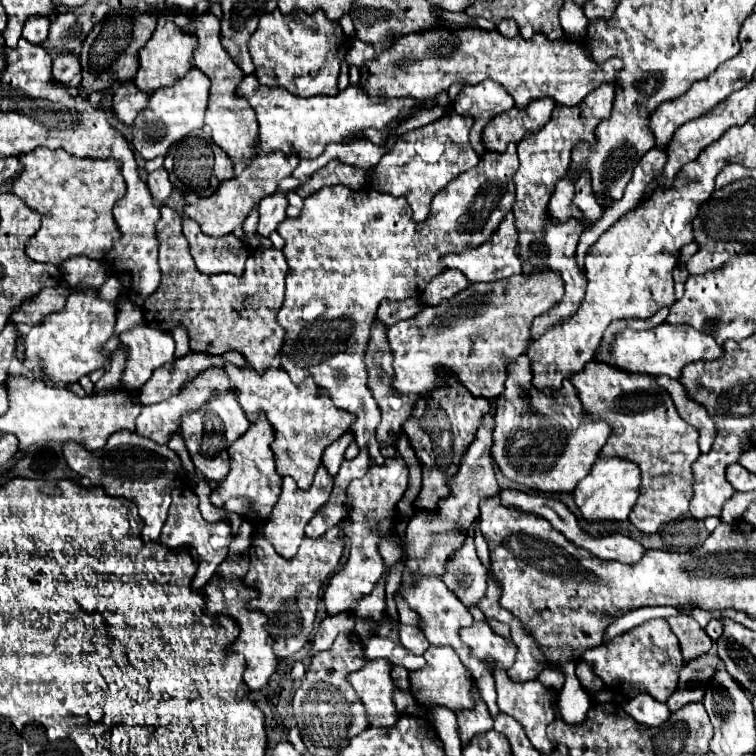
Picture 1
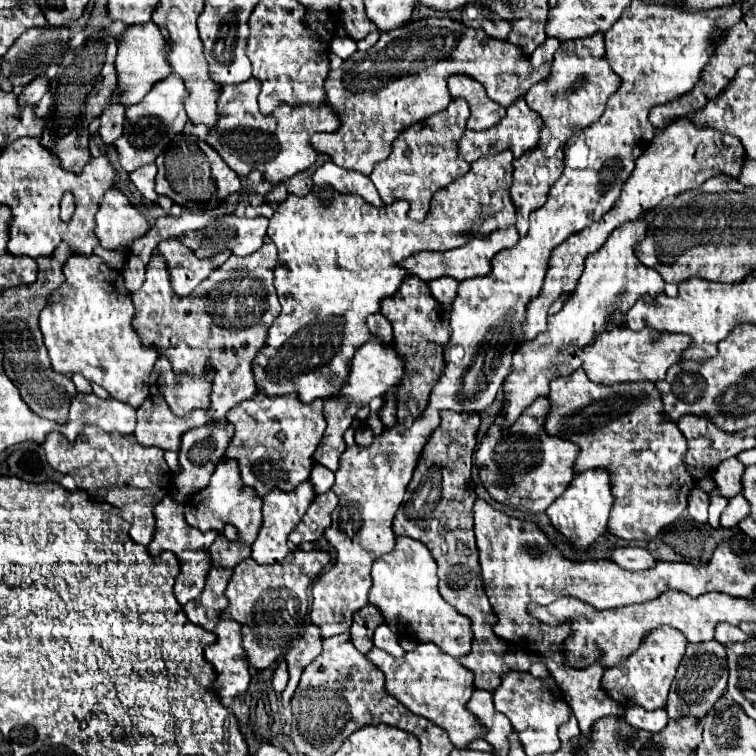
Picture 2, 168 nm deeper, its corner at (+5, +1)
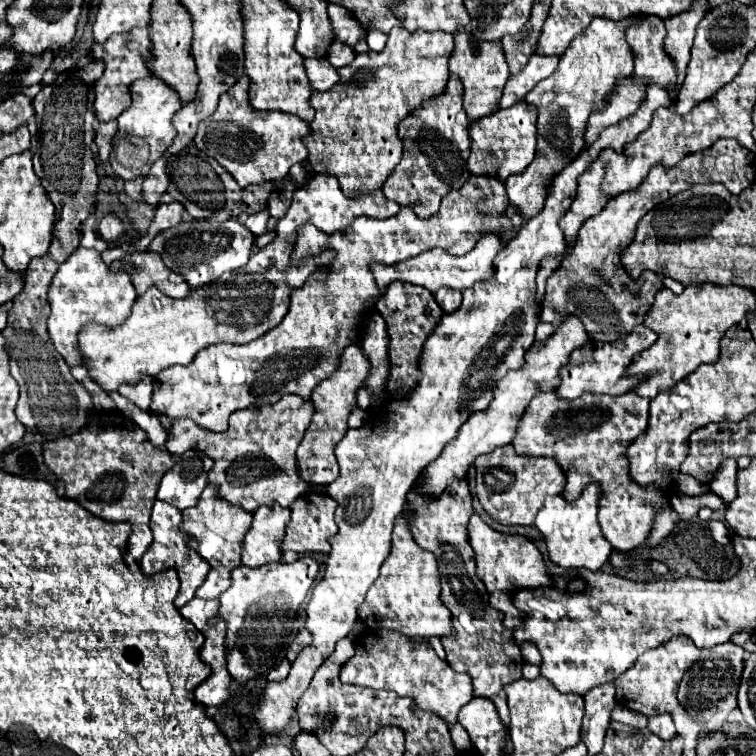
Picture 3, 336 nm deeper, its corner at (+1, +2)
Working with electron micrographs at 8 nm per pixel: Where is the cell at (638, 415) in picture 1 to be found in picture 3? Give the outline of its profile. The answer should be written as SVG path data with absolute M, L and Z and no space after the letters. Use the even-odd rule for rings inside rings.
M544 392L544 394L536 394L536 398L532 398L532 402L528 404L528 410L524 412L520 424L518 424L518 432L516 438L512 440L512 446L516 450L516 454L524 454L524 456L550 456L556 458L558 466L564 470L566 474L566 486L562 490L564 498L574 500L578 496L578 492L584 490L584 486L588 486L590 482L596 482L600 486L602 498L600 498L600 526L602 532L606 536L606 540L616 548L616 550L634 550L638 548L654 522L654 516L660 508L670 506L670 498L656 490L654 486L642 488L638 484L634 484L628 478L628 458L626 458L626 448L628 444L638 438L640 434L644 434L644 430L648 428L648 398L640 398L634 392L622 394L622 396L598 396L598 394L582 394L580 398L566 402L562 398L556 396L556 392Z

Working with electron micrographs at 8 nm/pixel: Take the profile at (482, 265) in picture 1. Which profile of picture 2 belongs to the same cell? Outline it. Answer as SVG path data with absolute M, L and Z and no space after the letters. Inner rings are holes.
M514 225L506 227L506 229L496 229L492 231L488 237L484 239L472 239L470 243L466 243L464 247L458 247L458 249L450 249L450 251L444 251L444 253L434 253L434 251L422 251L422 253L416 253L412 257L408 257L406 261L402 261L400 265L404 269L408 269L412 275L420 277L422 281L430 281L434 277L442 277L442 275L450 275L458 281L464 281L464 279L472 279L472 277L480 277L480 275L488 275L488 271L492 271L492 257L502 251L502 249L508 249L508 247L514 247L518 243L518 231Z

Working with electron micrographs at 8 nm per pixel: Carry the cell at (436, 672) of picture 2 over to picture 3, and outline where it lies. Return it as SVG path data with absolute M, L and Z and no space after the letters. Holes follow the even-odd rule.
M386 628L366 630L354 638L354 656L342 664L340 680L344 684L394 690L400 696L410 696L418 708L436 712L448 724L457 722L460 708L472 700L472 682L468 674L454 672L448 662L436 656L430 644L418 644L408 636Z

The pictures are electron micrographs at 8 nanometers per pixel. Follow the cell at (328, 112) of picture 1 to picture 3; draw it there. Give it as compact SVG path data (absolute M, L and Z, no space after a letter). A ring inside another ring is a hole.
M244 76L232 90L222 94L214 114L200 122L194 144L202 154L220 162L240 186L250 186L282 180L292 164L307 160L308 151L301 140L306 134L308 124L292 114L254 110L248 102L248 76Z

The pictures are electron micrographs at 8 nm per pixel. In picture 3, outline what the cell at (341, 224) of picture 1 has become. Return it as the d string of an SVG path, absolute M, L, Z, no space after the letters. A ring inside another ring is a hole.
M470 176L460 188L442 198L440 210L428 220L419 219L412 208L402 206L400 212L386 220L360 216L346 232L326 236L312 224L298 232L292 264L304 256L316 256L324 248L336 250L336 260L330 266L316 270L302 288L292 290L290 310L286 318L268 334L248 344L212 344L202 348L188 366L172 366L154 378L150 410L170 418L190 418L210 432L224 432L232 412L248 406L276 404L284 394L298 394L310 400L312 390L332 374L340 364L342 348L358 336L358 322L368 300L380 296L374 282L370 262L396 264L430 248L448 250L448 254L468 254L482 234L496 228L508 228L508 218L502 218L508 208L506 188L496 178ZM196 408L204 408L202 420L196 418Z

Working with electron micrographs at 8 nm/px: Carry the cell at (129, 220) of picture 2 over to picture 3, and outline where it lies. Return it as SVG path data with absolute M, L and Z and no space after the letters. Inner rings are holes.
M114 214L104 216L104 220L100 222L100 234L102 234L102 238L108 240L108 242L118 240L118 238L122 236L122 232L124 232L124 226L122 226L122 222L120 222Z

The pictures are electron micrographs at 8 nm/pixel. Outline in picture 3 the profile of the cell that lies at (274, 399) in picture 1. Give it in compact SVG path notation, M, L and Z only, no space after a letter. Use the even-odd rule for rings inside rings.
M288 394L272 406L238 410L230 418L230 428L220 434L200 430L200 426L188 418L170 420L166 450L170 454L182 454L186 450L200 450L208 454L214 460L214 468L208 472L210 484L218 488L220 498L242 506L246 512L254 512L258 506L272 508L276 502L286 508L308 490L296 470L294 454L308 424L312 422L312 416L314 408L310 402Z

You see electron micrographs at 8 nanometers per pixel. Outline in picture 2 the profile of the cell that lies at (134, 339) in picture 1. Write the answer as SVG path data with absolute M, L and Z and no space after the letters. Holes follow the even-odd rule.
M72 255L64 263L66 281L48 297L40 313L40 331L50 355L52 369L60 375L80 373L104 387L110 397L140 407L150 395L150 373L160 357L156 347L140 343L132 331L134 305L122 283L122 275L96 255Z

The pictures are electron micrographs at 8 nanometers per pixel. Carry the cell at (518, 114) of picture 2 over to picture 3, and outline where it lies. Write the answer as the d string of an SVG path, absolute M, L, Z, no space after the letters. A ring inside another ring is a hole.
M518 102L516 106L498 110L488 118L480 118L480 122L472 122L470 124L472 146L470 146L468 170L474 176L484 174L484 176L500 178L500 182L504 182L510 174L524 172L524 168L534 160L536 154L537 116L536 106L528 102Z

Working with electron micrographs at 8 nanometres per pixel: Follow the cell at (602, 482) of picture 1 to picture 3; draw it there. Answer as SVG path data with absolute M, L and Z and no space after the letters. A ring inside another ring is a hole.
M590 484L584 488L582 496L576 498L574 502L566 502L562 496L552 496L552 498L548 498L548 502L544 502L534 524L546 542L550 562L554 562L562 568L588 568L588 570L602 568L602 564L608 560L608 556L612 552L612 546L604 538L598 518L596 518L598 500L600 500L598 486Z

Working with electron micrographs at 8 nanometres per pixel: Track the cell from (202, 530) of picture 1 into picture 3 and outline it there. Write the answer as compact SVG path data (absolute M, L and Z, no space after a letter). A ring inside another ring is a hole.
M156 500L154 508L152 508L152 516L150 516L150 528L152 528L154 540L140 560L140 570L144 570L144 574L156 574L156 572L168 570L168 568L174 568L178 572L180 590L178 590L178 596L176 596L176 602L174 602L176 608L182 608L190 598L194 598L196 588L204 582L206 574L210 572L208 562L204 562L204 558L200 558L192 548L188 548L188 542L186 542L188 538L180 530L180 522L182 522L182 512L180 510L176 510L168 502Z

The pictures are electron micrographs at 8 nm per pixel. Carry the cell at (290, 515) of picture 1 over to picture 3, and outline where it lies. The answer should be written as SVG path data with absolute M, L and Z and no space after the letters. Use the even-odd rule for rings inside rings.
M260 506L252 514L252 526L244 536L242 564L248 568L260 568L270 562L278 562L282 558L280 544L286 534L286 522L290 520L290 510Z

